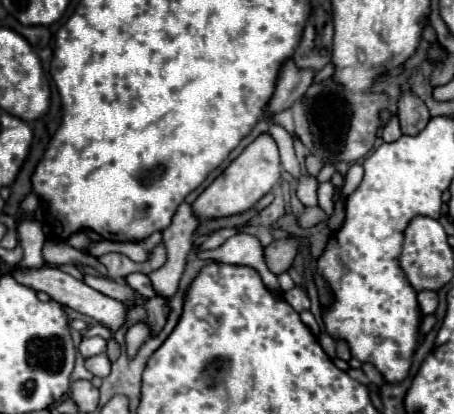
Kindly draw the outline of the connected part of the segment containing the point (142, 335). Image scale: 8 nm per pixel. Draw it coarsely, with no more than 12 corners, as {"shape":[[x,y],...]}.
{"shape":[[145,321],[133,323],[125,333],[127,357],[133,359],[139,347],[151,339]]}

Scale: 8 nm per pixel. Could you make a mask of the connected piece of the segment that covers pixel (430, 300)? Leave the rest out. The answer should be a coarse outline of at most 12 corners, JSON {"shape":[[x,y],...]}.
{"shape":[[421,291],[417,295],[421,315],[433,315],[437,293]]}

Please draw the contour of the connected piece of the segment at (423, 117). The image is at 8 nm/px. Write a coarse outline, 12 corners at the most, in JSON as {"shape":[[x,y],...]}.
{"shape":[[403,91],[397,107],[401,131],[417,135],[431,119],[425,103]]}

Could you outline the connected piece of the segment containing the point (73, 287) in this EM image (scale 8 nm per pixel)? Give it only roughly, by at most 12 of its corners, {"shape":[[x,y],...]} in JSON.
{"shape":[[13,267],[15,281],[45,291],[109,327],[127,307],[59,269]]}

